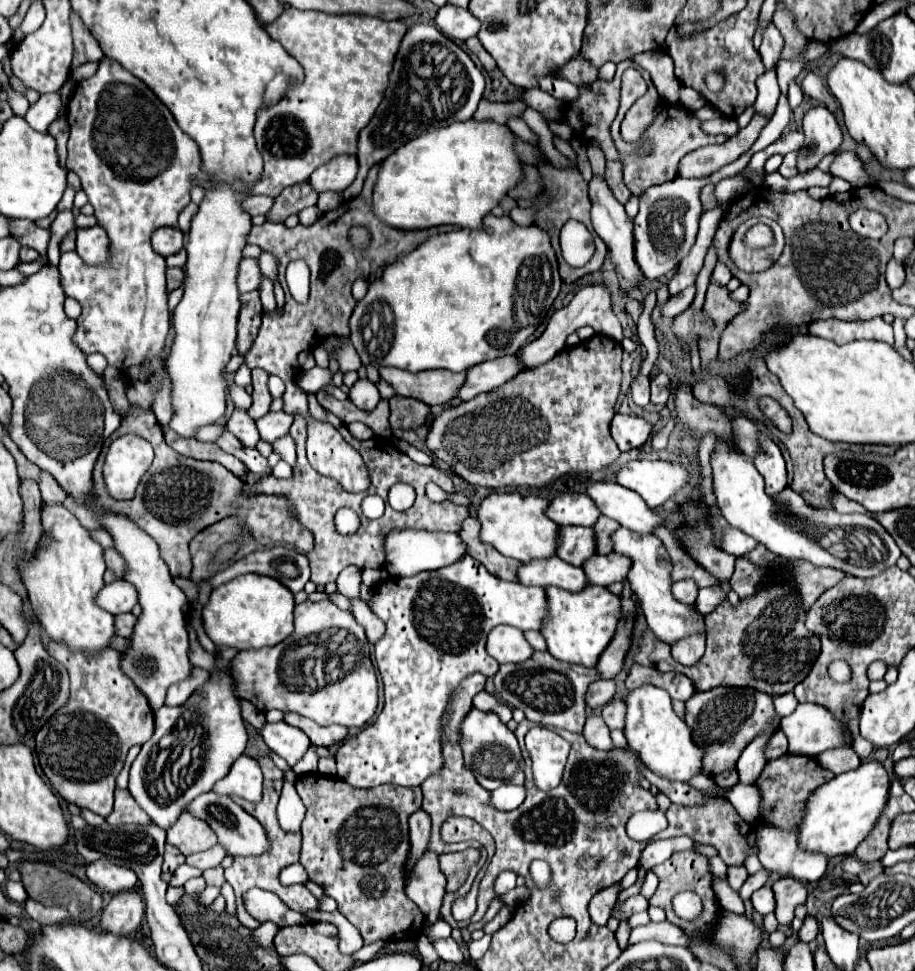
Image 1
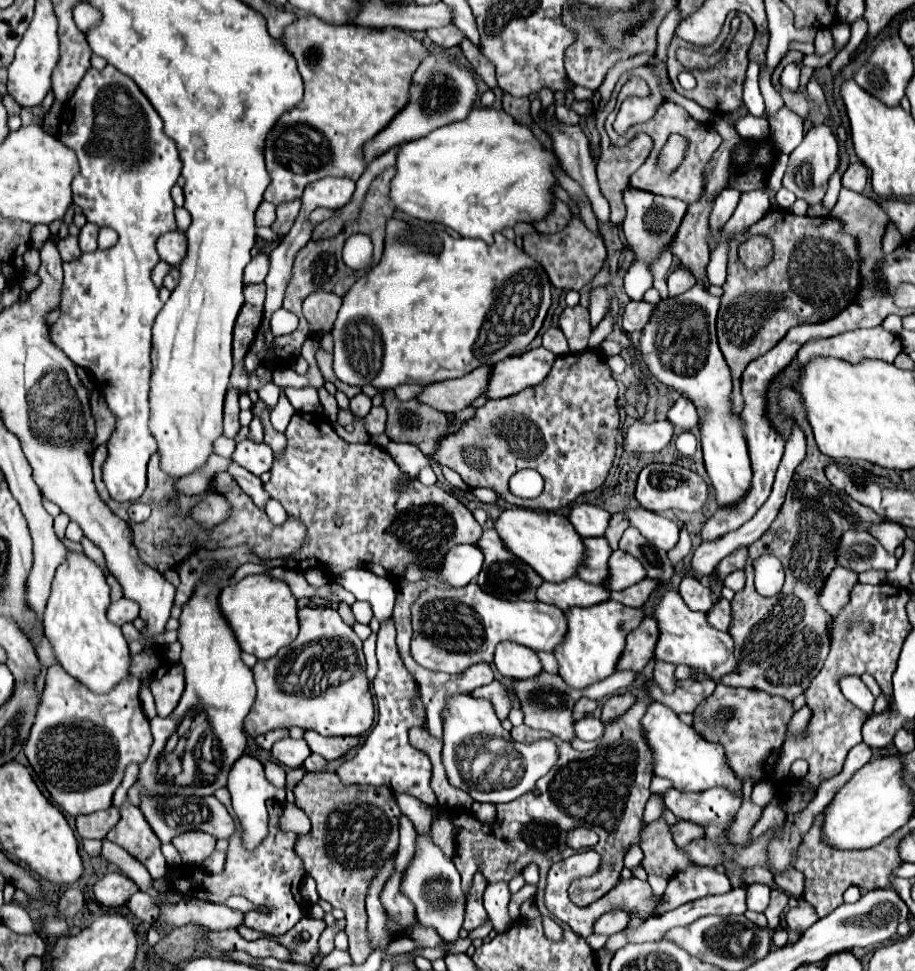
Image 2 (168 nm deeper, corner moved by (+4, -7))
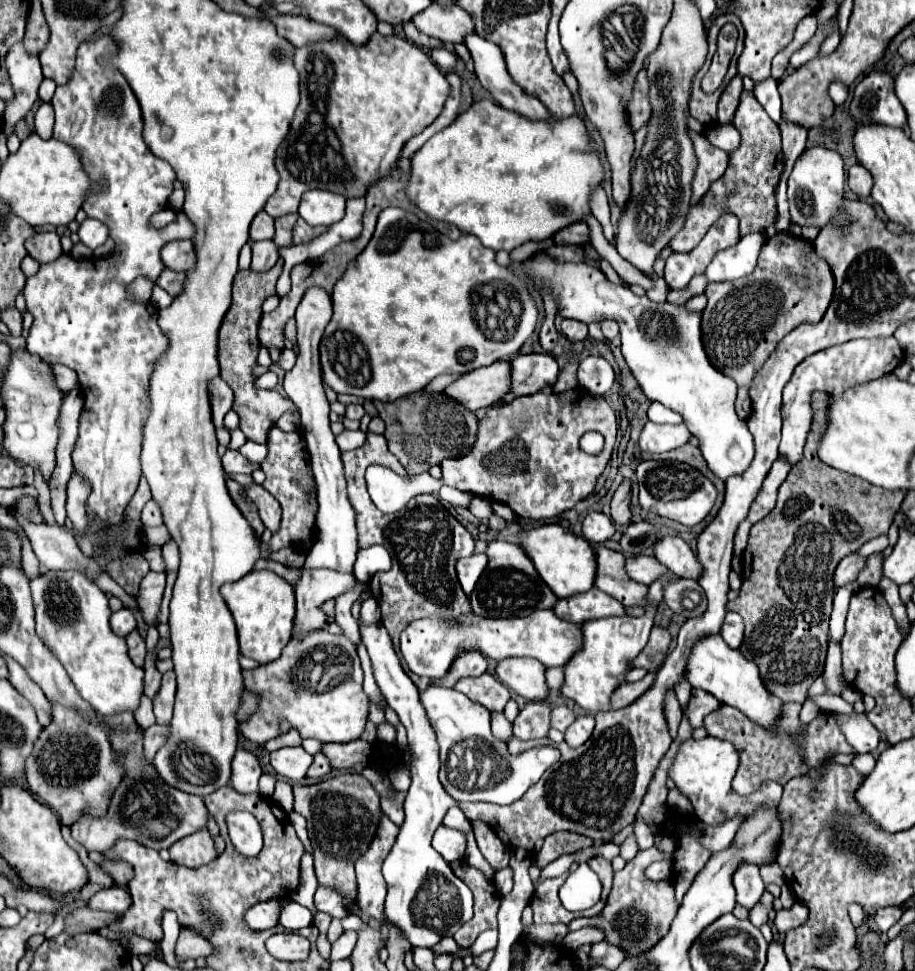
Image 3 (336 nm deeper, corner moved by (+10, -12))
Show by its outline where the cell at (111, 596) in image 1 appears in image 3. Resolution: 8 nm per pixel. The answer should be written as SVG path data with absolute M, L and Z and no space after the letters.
M121 608L119 612L113 612L113 616L111 616L111 628L113 628L113 632L117 636L127 636L129 632L135 630L135 626L137 626L137 620L135 620L135 616L133 616L131 610Z

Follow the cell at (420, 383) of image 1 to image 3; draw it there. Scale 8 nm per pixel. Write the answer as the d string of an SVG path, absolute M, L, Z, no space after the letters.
M501 360L497 364L489 364L485 368L463 374L457 382L453 382L445 392L461 402L469 410L489 408L501 398L505 398L511 390L511 362Z

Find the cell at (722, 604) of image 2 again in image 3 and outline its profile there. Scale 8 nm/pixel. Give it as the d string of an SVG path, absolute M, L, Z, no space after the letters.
M727 612L721 636L731 648L741 646L741 642L743 642L743 620L741 620L741 616L737 616L737 612Z

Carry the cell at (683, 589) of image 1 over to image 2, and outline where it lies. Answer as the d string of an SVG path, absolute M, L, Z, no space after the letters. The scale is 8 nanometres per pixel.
M685 577L679 585L679 593L683 597L683 601L687 603L689 609L693 611L703 611L707 613L711 607L713 607L713 601L711 601L711 591L707 587L703 587L697 579L693 577Z

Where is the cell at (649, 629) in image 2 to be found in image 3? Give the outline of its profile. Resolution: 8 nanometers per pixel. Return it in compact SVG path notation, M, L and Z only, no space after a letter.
M655 626L651 630L651 636L649 636L647 646L633 660L633 666L635 668L645 668L647 672L657 672L661 668L661 664L665 662L665 658L667 658L669 644L671 644L671 634L667 632L667 628Z

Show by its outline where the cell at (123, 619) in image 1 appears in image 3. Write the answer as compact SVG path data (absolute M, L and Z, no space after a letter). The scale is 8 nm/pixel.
M133 630L127 636L127 646L129 646L129 656L131 656L133 664L143 666L145 664L145 640L139 636L137 630Z

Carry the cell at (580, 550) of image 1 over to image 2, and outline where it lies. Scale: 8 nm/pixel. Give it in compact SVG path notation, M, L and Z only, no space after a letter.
M587 537L583 539L583 545L585 557L577 567L577 577L593 585L603 585L603 579L607 577L607 559L611 555L611 547L605 537Z

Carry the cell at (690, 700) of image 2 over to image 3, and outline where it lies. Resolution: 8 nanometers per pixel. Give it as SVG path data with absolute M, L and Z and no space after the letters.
M693 688L693 694L691 694L689 706L687 706L687 716L689 716L691 726L701 728L703 718L717 708L721 708L721 702L715 696L709 696L709 692L701 692L699 688Z

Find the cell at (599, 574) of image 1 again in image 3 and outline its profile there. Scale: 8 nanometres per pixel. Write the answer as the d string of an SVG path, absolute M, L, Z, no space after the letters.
M645 554L627 558L625 570L627 570L627 574L629 574L633 580L637 580L637 582L641 582L641 584L647 584L647 586L653 584L657 578L661 578L663 574L669 572L655 556L645 556Z

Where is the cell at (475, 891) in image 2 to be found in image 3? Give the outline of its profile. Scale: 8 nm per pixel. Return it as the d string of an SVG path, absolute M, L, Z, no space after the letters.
M462 859L449 865L458 878L465 880L465 884L471 888L475 896L475 916L467 924L463 924L457 934L453 934L453 940L461 948L469 948L483 930L497 928L497 910L501 904L501 896L495 890L493 882L481 870L469 866Z

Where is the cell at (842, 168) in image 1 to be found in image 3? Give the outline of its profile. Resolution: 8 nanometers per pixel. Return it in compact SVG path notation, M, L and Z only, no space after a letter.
M855 164L849 168L849 188L851 192L855 192L859 198L867 198L871 194L871 188L873 188L873 176L871 172L861 166L861 164Z

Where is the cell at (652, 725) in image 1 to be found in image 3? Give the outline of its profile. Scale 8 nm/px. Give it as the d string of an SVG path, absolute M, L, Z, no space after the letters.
M703 738L703 740L687 740L681 744L675 764L669 770L669 778L675 780L677 788L691 800L695 814L701 822L709 824L709 826L717 826L723 824L739 814L749 814L753 812L759 804L767 804L767 806L777 806L783 794L783 786L767 780L761 784L761 788L749 796L739 796L731 790L731 780L735 776L739 768L739 752L731 742L719 740L719 738Z

